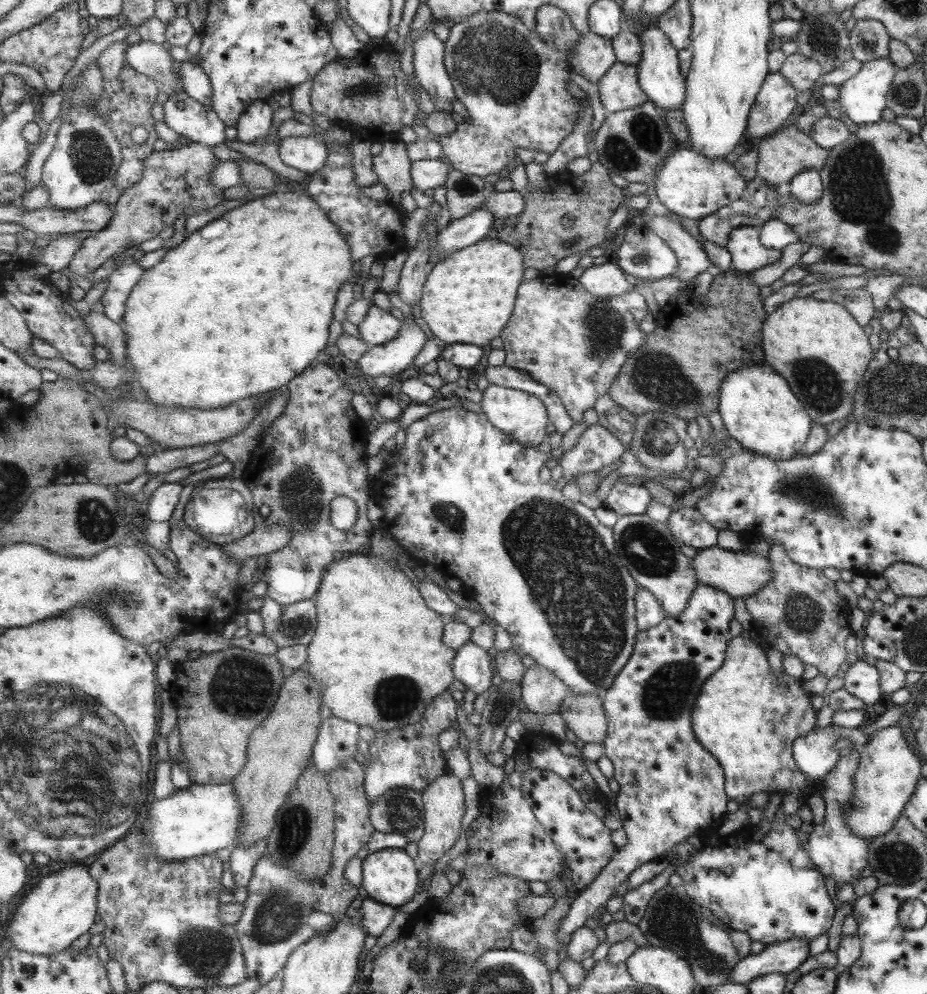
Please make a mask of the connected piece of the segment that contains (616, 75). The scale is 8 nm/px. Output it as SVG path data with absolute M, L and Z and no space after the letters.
M621 62L613 65L600 80L599 93L607 114L629 110L649 100L638 84L635 65Z

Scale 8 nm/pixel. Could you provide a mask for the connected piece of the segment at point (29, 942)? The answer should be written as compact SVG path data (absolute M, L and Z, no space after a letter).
M80 864L65 866L65 870L42 878L38 885L24 898L18 911L10 920L6 929L6 938L12 942L15 949L38 955L53 955L67 951L78 940L91 930L98 921L99 885L91 877L89 867Z

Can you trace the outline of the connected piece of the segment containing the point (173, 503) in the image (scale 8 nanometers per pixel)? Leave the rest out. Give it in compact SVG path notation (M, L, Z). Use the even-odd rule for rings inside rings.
M162 483L151 495L147 507L147 518L152 522L168 522L179 504L183 492L183 485L176 483Z

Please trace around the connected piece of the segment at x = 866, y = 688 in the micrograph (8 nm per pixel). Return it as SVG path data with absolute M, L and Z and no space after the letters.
M862 660L850 664L843 674L842 688L851 693L866 705L877 702L882 693L878 683L879 673L875 666L870 666Z

